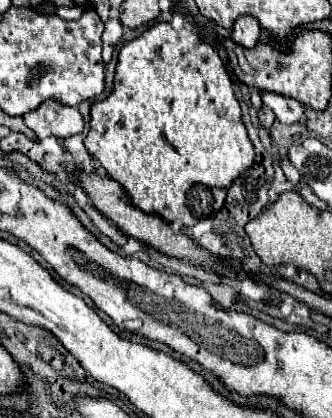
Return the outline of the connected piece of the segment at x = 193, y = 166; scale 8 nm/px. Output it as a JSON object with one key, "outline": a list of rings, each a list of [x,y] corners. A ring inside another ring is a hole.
{"outline":[[[164,21],[154,23],[120,49],[114,93],[104,101],[92,103],[90,131],[84,145],[108,175],[124,185],[136,207],[146,213],[160,213],[168,223],[180,221],[186,227],[214,217],[222,209],[232,181],[252,169],[256,157],[242,123],[238,97],[218,51],[194,31],[174,31]]]}

